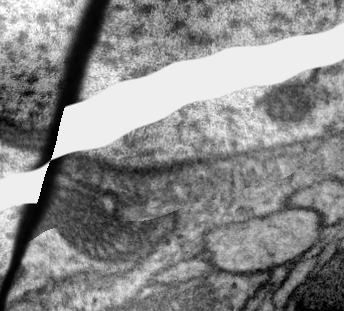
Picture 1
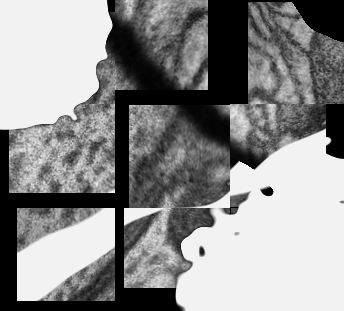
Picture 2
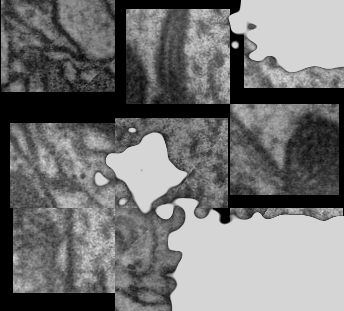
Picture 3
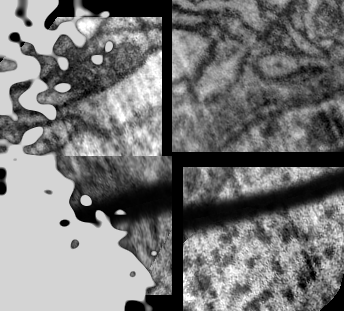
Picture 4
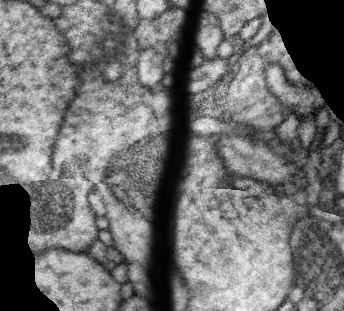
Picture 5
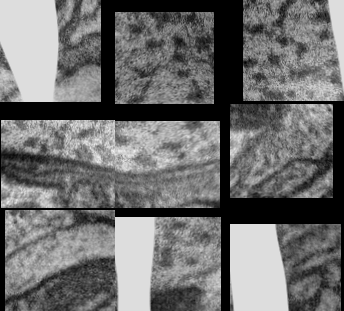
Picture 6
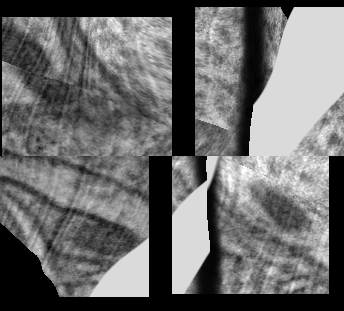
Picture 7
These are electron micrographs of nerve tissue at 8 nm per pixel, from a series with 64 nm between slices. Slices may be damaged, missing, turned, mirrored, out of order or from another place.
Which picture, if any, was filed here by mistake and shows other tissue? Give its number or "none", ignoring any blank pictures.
5

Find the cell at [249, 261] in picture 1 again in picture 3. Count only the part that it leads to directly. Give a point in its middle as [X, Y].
[81, 15]

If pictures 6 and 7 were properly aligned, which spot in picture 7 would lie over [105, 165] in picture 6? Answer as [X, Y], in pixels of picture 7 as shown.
[162, 116]

